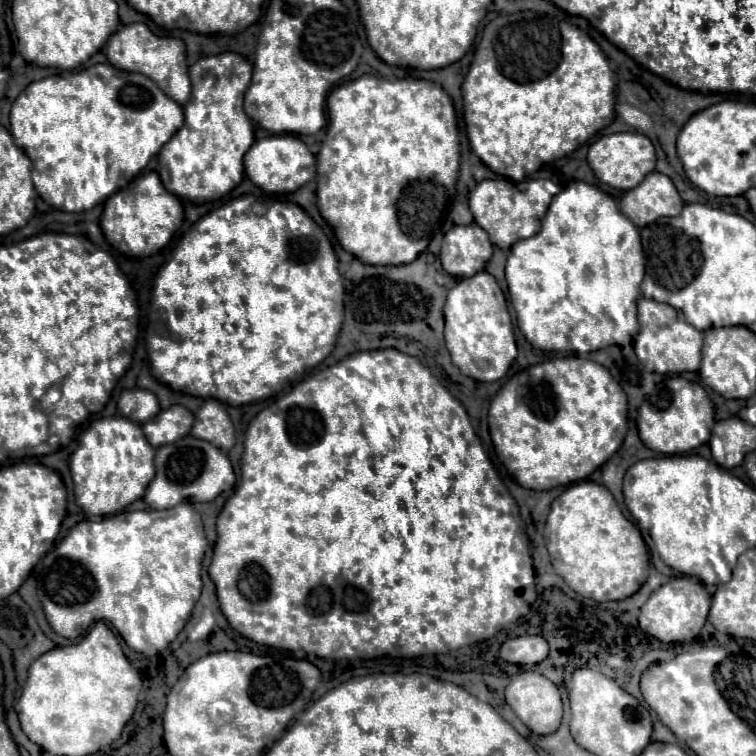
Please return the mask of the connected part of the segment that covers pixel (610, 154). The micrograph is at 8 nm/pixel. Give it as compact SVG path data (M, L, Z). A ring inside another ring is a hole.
M612 133L612 135L600 137L590 147L588 165L602 183L606 183L606 185L610 185L618 191L628 191L628 189L634 189L650 171L654 171L656 153L654 153L652 141L646 135L640 135L640 133Z

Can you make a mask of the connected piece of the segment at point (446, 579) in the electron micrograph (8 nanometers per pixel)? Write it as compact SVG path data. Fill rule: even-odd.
M380 349L380 351L358 351L358 353L354 353L354 355L350 355L350 357L346 357L346 359L342 359L342 361L340 361L340 363L337 363L337 364L335 364L335 365L333 365L333 366L330 366L330 367L328 367L328 368L326 368L326 369L322 369L322 371L318 371L318 373L314 373L314 375L311 375L311 376L307 376L307 377L305 377L305 378L304 378L304 381L300 381L300 383L297 383L297 384L296 384L296 385L294 385L294 389L292 389L292 391L290 391L290 393L288 393L288 395L282 395L282 397L278 397L278 401L276 401L276 407L278 407L278 409L276 409L276 411L272 411L272 407L266 407L266 409L264 409L264 411L260 411L260 413L258 413L258 415L256 415L256 417L254 417L254 419L252 419L252 421L250 421L250 425L248 425L248 429L246 429L246 437L244 437L244 455L242 455L242 461L241 461L241 479L240 479L240 480L239 480L239 481L238 481L238 483L237 483L237 485L236 485L236 487L235 487L235 489L234 489L234 495L232 495L232 497L230 497L230 499L228 499L228 501L226 501L226 505L224 505L224 509L222 509L222 511L220 511L220 515L218 515L218 521L216 521L216 531L218 531L218 534L217 534L217 539L216 539L216 542L215 542L215 545L214 545L214 557L212 557L212 565L210 565L210 569L208 569L208 571L210 571L210 577L212 577L212 581L214 581L214 584L215 584L215 587L216 587L216 593L218 593L218 601L220 601L220 609L222 609L222 607L224 607L224 609L222 609L222 613L224 613L224 617L226 617L226 619L228 619L228 623L234 623L234 627L242 627L242 631L246 631L246 623L242 623L242 619L246 619L246 615L258 615L258 643L260 643L260 645L268 645L268 647L276 647L276 649L284 649L284 651L290 651L290 652L295 652L295 651L304 651L304 653L314 653L314 655L318 655L318 657L324 657L324 659L350 659L350 660L351 660L351 661L352 661L352 659L353 659L353 661L355 661L355 660L357 660L357 659L358 659L358 657L364 657L364 660L368 660L368 661L369 661L369 657L370 657L370 661L373 661L373 660L375 660L375 659L378 659L378 658L381 658L381 657L390 657L390 658L394 658L394 659L397 659L397 666L399 666L399 665L400 665L400 664L401 664L401 666L402 666L402 668L407 668L407 667L413 667L413 666L416 666L416 665L417 665L417 666L419 666L419 667L420 667L420 666L425 666L425 667L426 667L426 668L438 668L438 669L441 669L441 670L450 670L450 671L456 671L456 669L442 669L442 667L436 667L436 657L434 657L434 655L446 655L446 653L448 653L448 655L450 655L450 653L454 653L454 651L460 651L460 647L466 647L466 645L470 645L470 643L474 643L474 641L482 641L482 639L490 639L490 637L494 637L494 635L496 635L496 631L498 631L498 629L502 629L502 627L504 627L504 625L508 625L508 623L514 623L514 621L516 621L516 619L518 619L518 617L522 617L522 615L526 615L526 613L528 613L528 611L530 611L530 609L528 609L528 607L530 607L530 605L532 605L532 603L534 603L534 601L536 601L536 587L534 587L534 565L533 565L533 561L532 561L532 557L531 557L531 554L530 554L530 549L529 549L529 543L530 543L530 541L529 541L529 539L528 539L528 535L527 535L527 534L526 534L526 531L525 531L525 530L524 530L524 528L523 528L523 526L522 526L522 522L521 522L521 519L520 519L520 513L519 513L519 509L518 509L518 505L516 505L516 501L514 501L514 497L512 497L512 495L510 495L510 491L508 491L508 489L506 489L506 487L504 487L504 483L503 483L503 482L502 482L502 481L500 481L500 477L498 477L498 473L496 473L496 469L494 469L494 467L492 467L492 463L490 463L490 459L489 459L489 458L488 458L488 456L487 456L487 454L486 454L486 453L484 453L484 449L482 449L482 443L480 443L480 439L478 439L478 435L476 435L476 433L474 433L474 429L472 429L472 424L471 424L471 421L470 421L470 418L469 418L469 416L468 416L468 413L467 413L467 412L466 412L466 410L465 410L465 408L464 408L464 407L462 407L462 403L460 403L460 401L458 401L458 399L454 399L454 397L452 397L452 395L450 395L450 393L448 393L448 391L446 391L446 389L444 389L444 387L442 387L442 383L440 383L440 381L438 381L438 379L436 379L436 377L434 377L434 375L432 375L432 373L430 373L430 369L426 369L426 367L424 367L424 365L422 365L422 363L420 363L420 361L418 361L418 359L416 359L416 357L410 357L410 355L406 355L406 353L400 353L400 351L398 351L398 349ZM308 407L312 407L312 409L316 409L316 411L318 411L318 415L320 415L320 417L318 417L318 419L322 419L322 421L308 421ZM292 427L294 427L294 431L296 431L296 435L306 435L306 437L294 437L294 451L300 451L300 453L302 453L302 471L278 471L278 461L280 461L280 439L292 439ZM270 471L274 471L274 479L262 479L262 475L270 475Z

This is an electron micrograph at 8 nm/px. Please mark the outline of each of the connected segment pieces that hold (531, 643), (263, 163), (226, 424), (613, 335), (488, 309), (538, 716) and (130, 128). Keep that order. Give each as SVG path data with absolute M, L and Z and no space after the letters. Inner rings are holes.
M522 635L502 645L500 657L516 665L536 665L548 657L548 643L540 635Z
M272 135L256 141L246 153L244 167L246 167L246 175L256 187L260 187L264 193L274 193L274 195L294 193L316 177L314 155L298 137L292 135Z
M208 399L196 413L192 435L212 443L222 451L230 451L234 445L234 427L226 413L226 407L218 399Z
M572 181L568 183L568 187L564 187L550 203L548 213L542 219L542 229L530 237L530 239L522 239L518 241L514 247L511 247L506 262L506 281L508 281L508 293L510 293L510 303L516 311L518 317L518 327L524 333L524 337L528 339L528 343L536 349L542 351L572 351L572 353L590 353L590 351L598 351L610 345L620 345L620 347L628 347L632 345L634 337L638 335L638 319L636 319L636 301L640 299L640 283L646 274L645 254L642 253L642 243L640 243L640 233L634 227L634 223L630 223L630 219L626 219L626 215L620 213L618 203L610 195L602 193L598 187L582 183L582 181Z
M488 271L460 279L458 285L450 289L444 305L444 319L444 339L450 359L464 375L476 381L498 381L506 375L512 361L516 359L516 341L514 331L510 335L512 319L504 293Z
M524 671L516 675L506 685L506 703L514 711L514 715L536 735L550 735L560 727L562 721L562 699L558 687L548 681L544 675L534 671Z
M108 63L50 75L30 83L10 111L10 133L14 143L32 161L32 181L38 195L50 207L70 213L88 211L126 187L178 131L178 127L182 127L182 105L162 93L146 75L120 71Z

